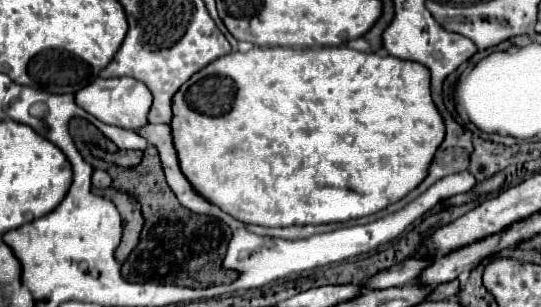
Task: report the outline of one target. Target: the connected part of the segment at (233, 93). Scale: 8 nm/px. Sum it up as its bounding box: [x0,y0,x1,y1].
[171,46,445,226]

